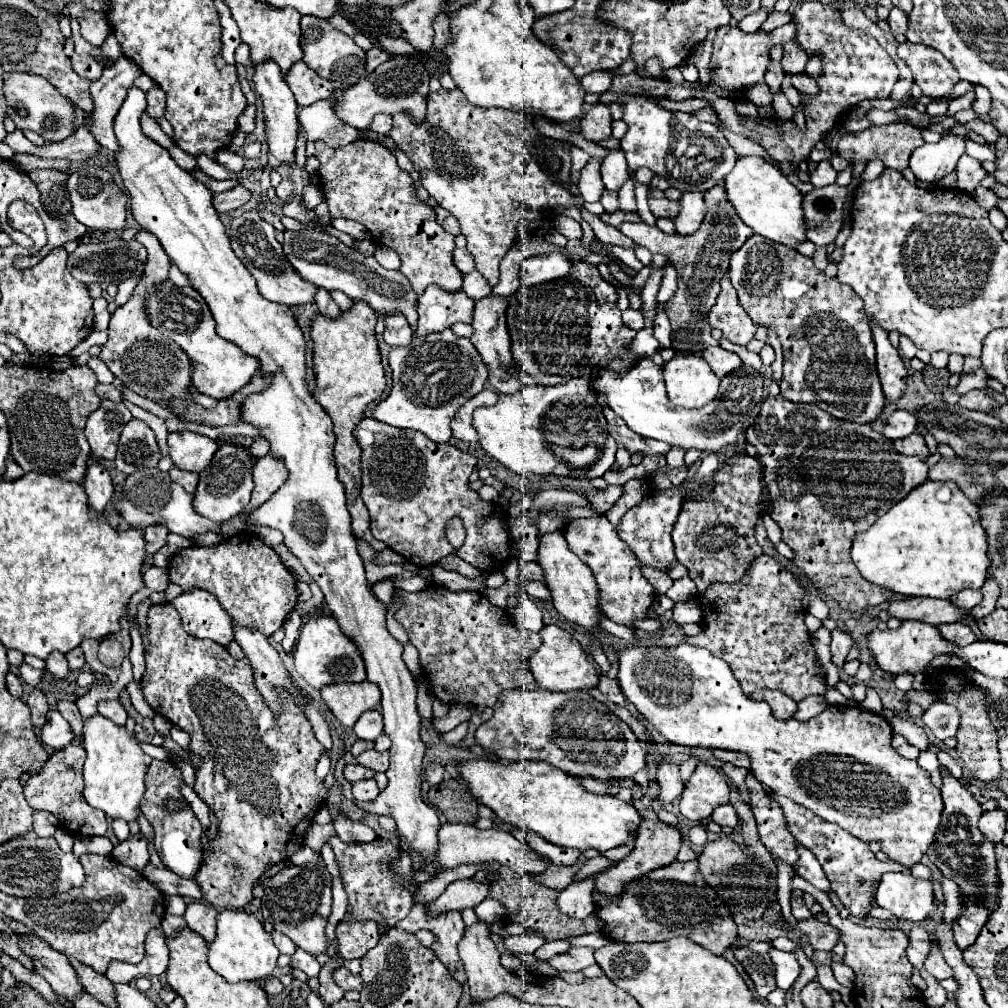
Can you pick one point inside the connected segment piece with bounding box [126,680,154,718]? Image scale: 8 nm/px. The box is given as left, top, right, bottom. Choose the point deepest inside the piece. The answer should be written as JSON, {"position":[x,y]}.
{"position":[134,690]}

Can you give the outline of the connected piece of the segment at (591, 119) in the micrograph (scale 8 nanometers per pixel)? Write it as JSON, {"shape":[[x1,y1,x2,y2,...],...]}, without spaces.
{"shape":[[604,104,590,108,580,120,580,134,590,142,600,142,612,134,610,110]]}

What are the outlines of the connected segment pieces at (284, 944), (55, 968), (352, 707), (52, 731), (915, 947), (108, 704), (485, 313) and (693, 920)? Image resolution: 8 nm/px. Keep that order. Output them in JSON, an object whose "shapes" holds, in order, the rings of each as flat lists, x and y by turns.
{"shapes":[[[272,930,272,938,274,938,274,944,276,944,276,948,282,952,282,954,292,954,292,952,296,952,296,944,288,938,288,936,284,936,284,934,280,934,280,932,276,932,276,930]],[[24,934,20,940,20,948,34,960,38,974,46,978,46,982,58,996,64,996,68,1002,74,1002,76,998,86,994,76,970,72,968,72,964,68,964,70,960,50,948,50,944,46,944,42,938]],[[372,682,334,684,324,686,320,692,332,714,348,728,356,724,360,714,374,710,380,704,380,688,376,688]],[[50,710,48,716,46,716,46,724,42,728,40,738,46,746,50,746,54,750,60,750,60,748,64,748,66,744,72,742,74,732,58,710]],[[916,924,912,930,910,930,910,946,908,946,908,950,906,950,906,954,908,954,908,960,912,962,912,966,914,968,922,968,922,962,924,962,924,958,928,956,928,952,930,952,930,948,932,948,932,938,930,938,930,932,924,928,924,926,920,926,920,924]],[[104,700,104,702,100,702,100,704,98,704,98,712,100,712,104,718,112,720,114,724,118,724,118,726,124,726,124,724,126,724,126,718,128,718,124,706,122,706,118,700]],[[486,296,482,300,476,302,474,308,474,320,472,320,472,328,474,334,470,338,470,342,476,346,476,350,480,352,484,364,488,366,488,380,494,386,494,390,498,394,514,394,522,388,522,382,518,376,514,376,508,364,512,364,512,350,510,350,510,338,508,338,508,330,506,330,506,320,504,320,504,308,506,308,506,298,496,298,496,296]],[[698,860,672,862,670,866,652,870,626,888,620,900,606,900,594,890,594,902,600,906,600,918,606,924,604,934,620,942,660,942,684,936,714,954,724,954,738,932,724,900,700,878]]]}

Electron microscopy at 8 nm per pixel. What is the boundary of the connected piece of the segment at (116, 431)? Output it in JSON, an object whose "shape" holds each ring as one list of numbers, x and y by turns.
{"shape":[[102,400,100,408,88,416,88,422,84,428,92,454,98,458,114,460,118,436,130,418,132,418,130,410,124,404]]}

